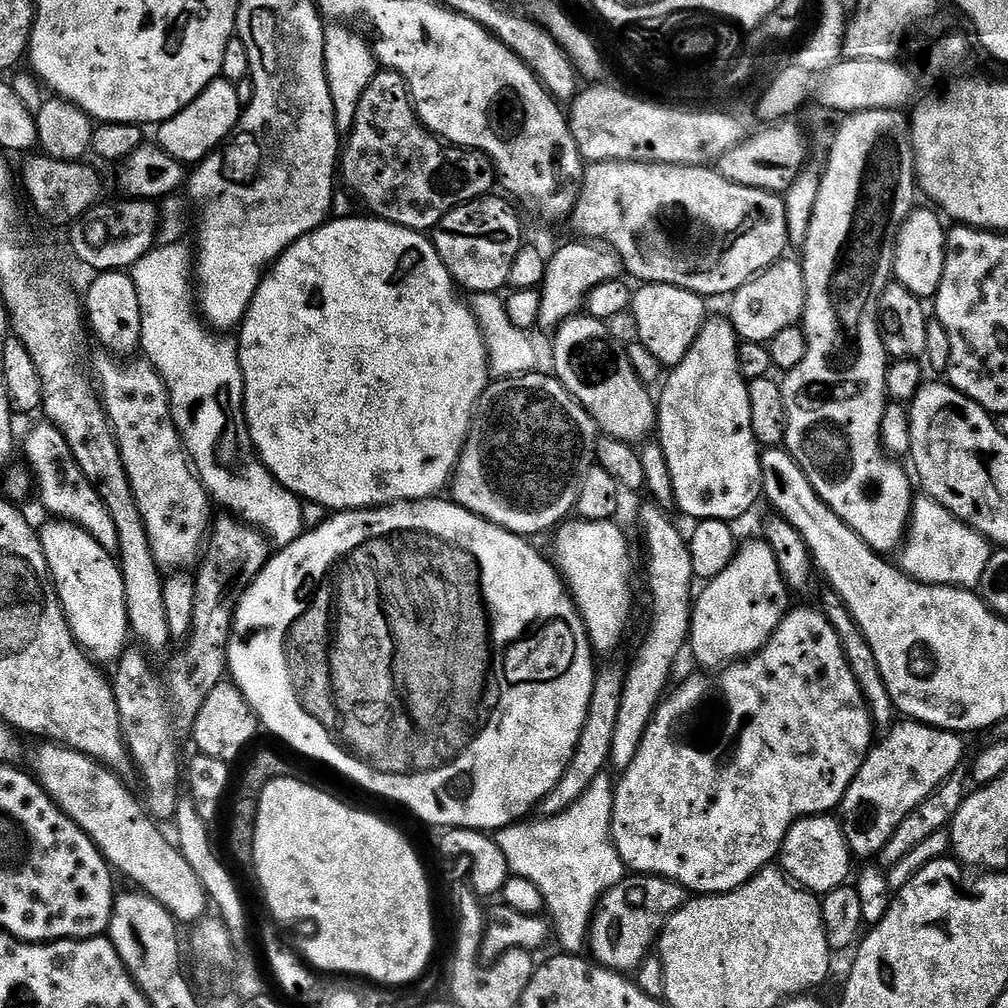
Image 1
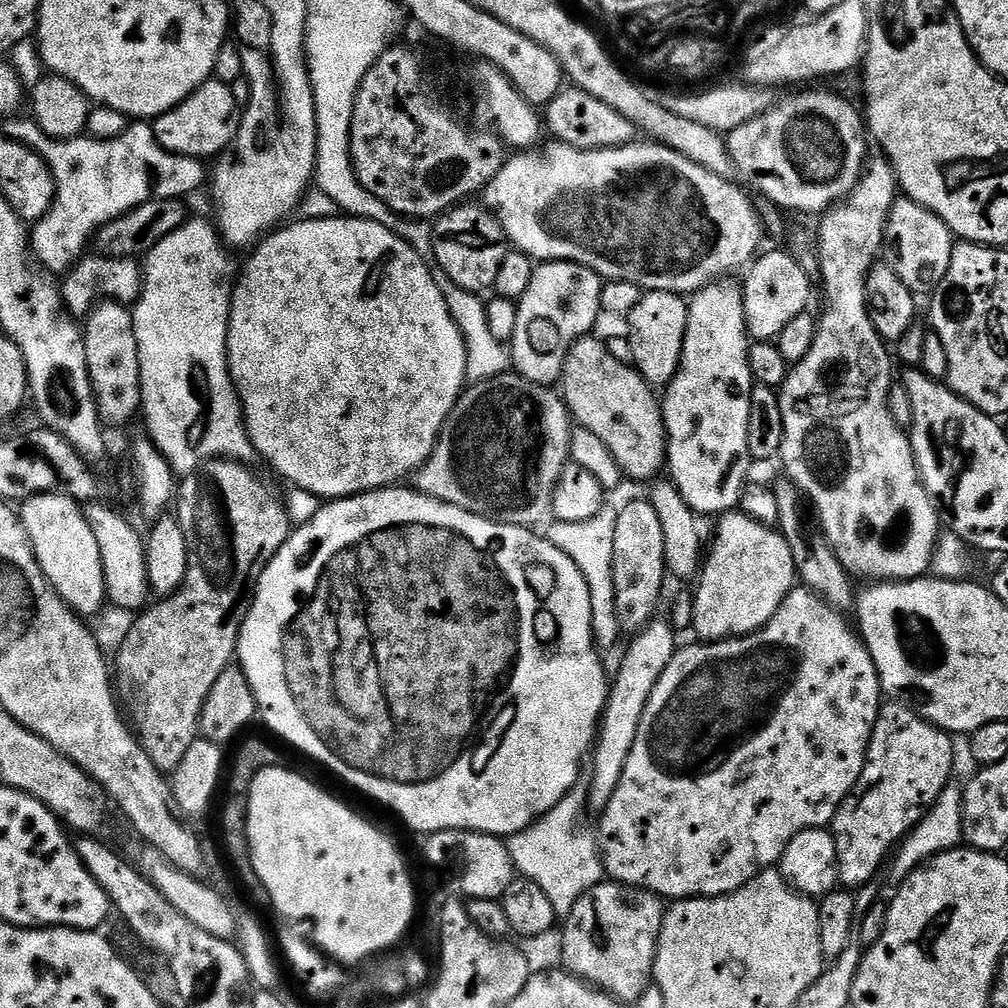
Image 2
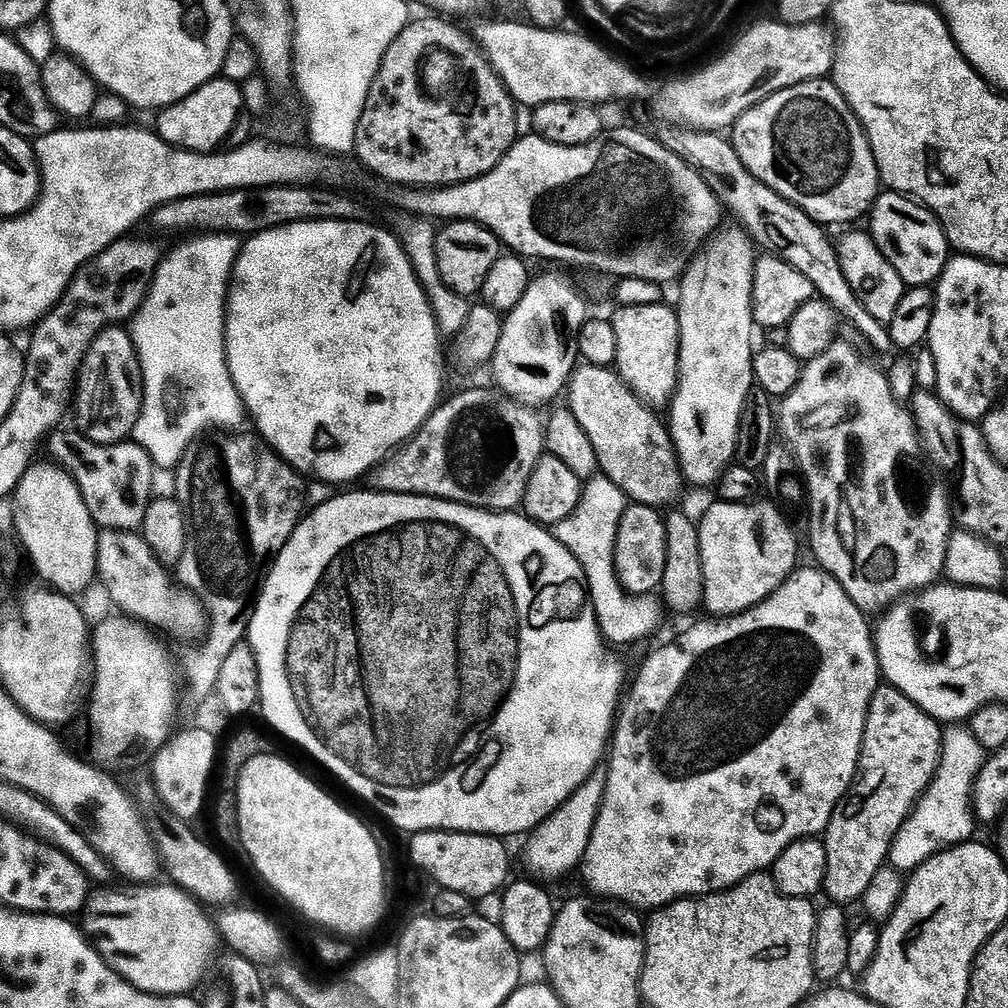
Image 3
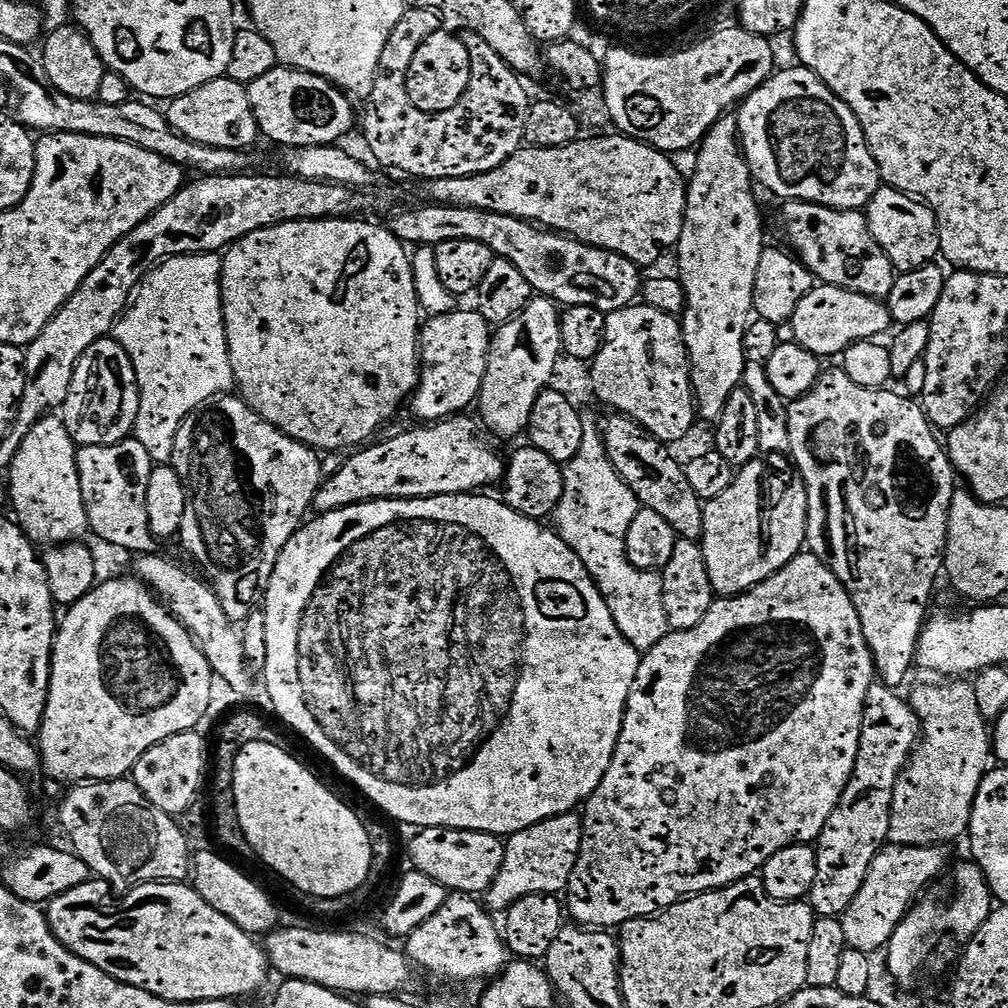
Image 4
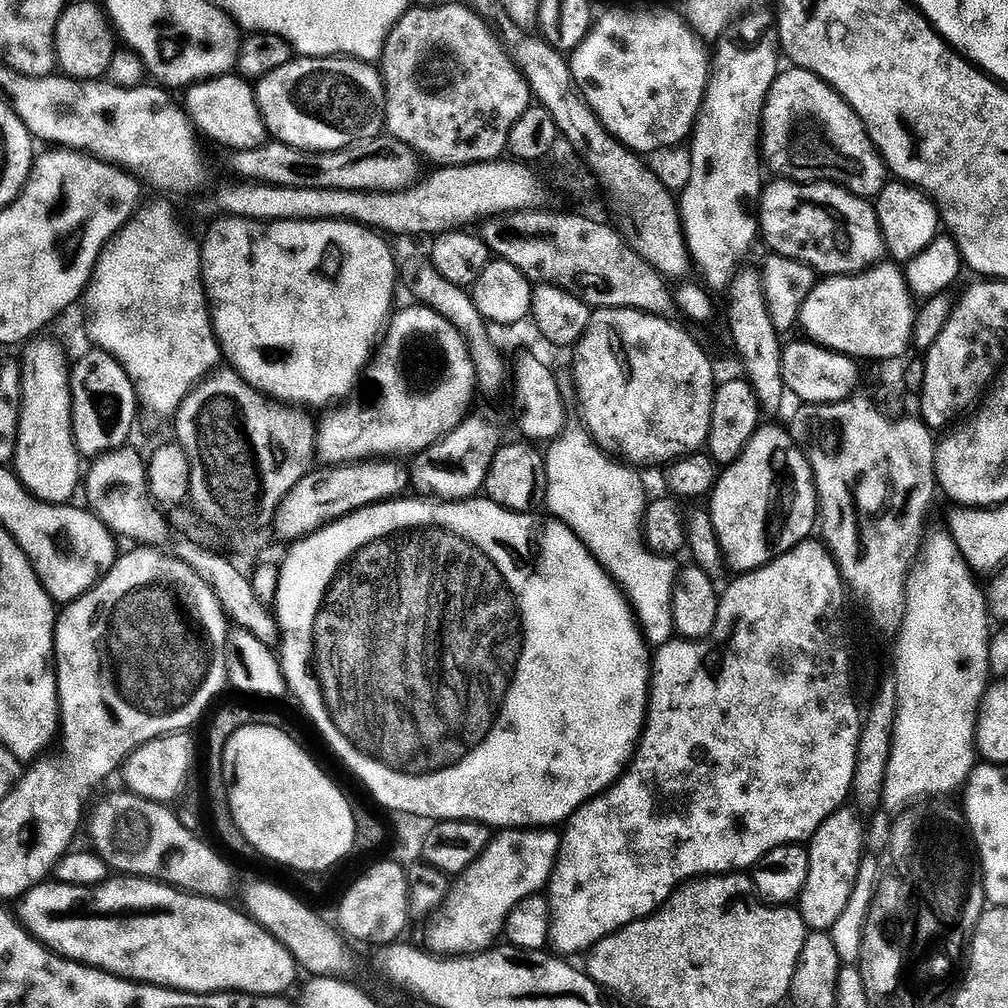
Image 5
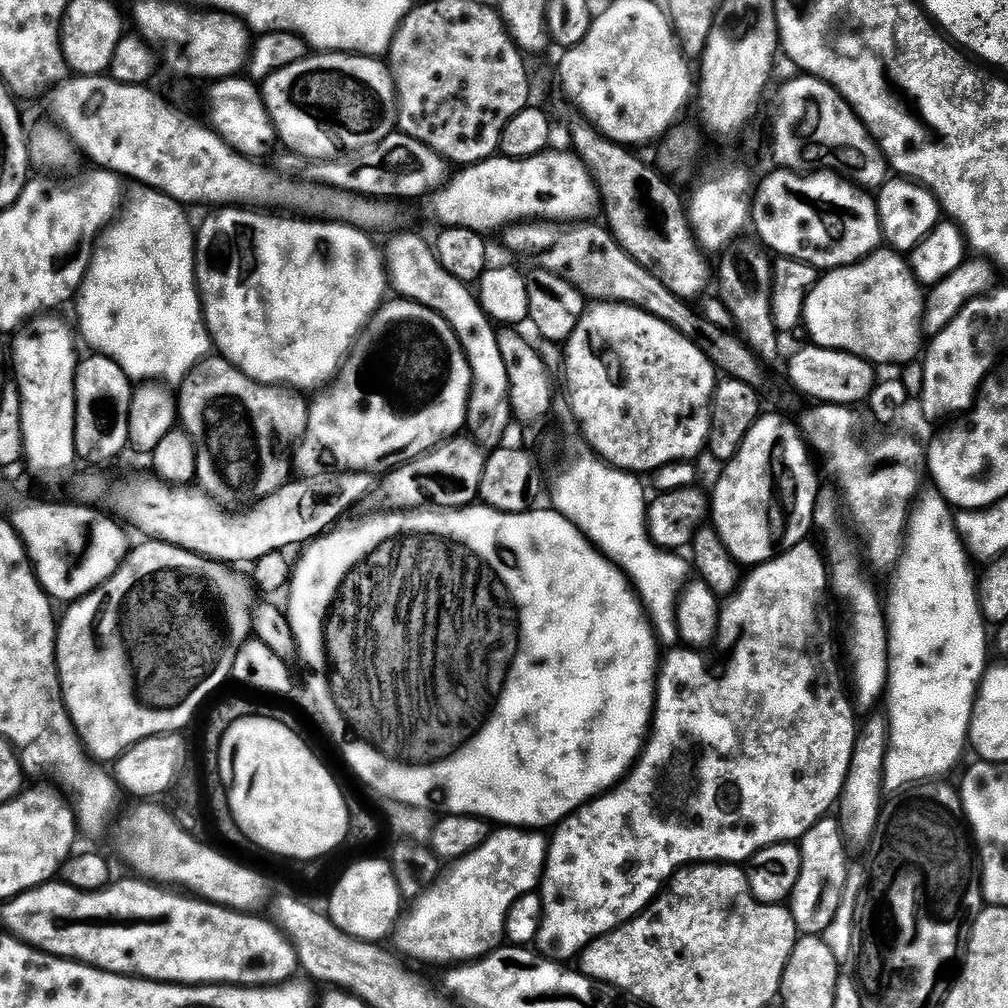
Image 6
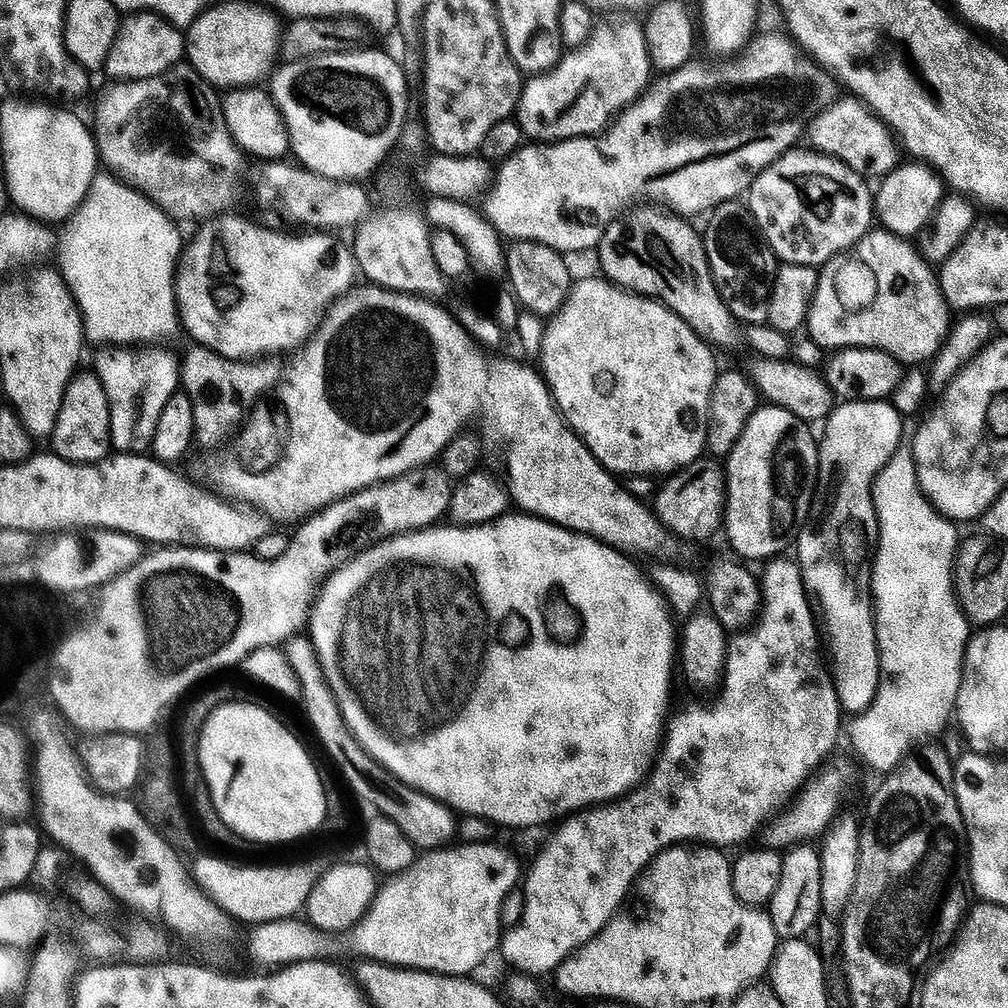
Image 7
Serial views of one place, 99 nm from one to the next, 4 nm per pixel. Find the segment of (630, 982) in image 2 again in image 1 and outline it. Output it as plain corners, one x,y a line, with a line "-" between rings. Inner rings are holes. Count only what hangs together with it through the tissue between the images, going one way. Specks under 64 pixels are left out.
643,874
625,875
596,905
587,938
587,947
592,948
591,959
601,968
610,968
621,974
635,973
653,951
658,933
664,928
668,917
689,898
686,889
673,880

